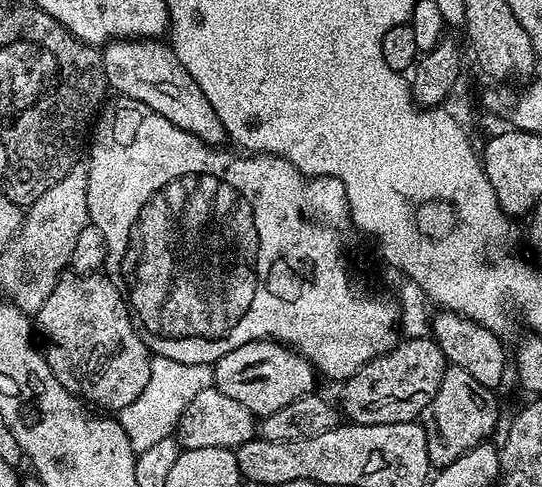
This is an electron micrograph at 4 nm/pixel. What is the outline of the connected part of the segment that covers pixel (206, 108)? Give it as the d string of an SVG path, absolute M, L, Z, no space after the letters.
M156 38L139 40L113 40L103 45L102 55L104 69L108 79L108 87L117 97L125 96L134 102L142 102L142 106L150 106L154 114L162 114L162 118L174 122L182 130L194 134L203 144L220 146L228 140L226 130L222 126L222 118L214 114L214 106L202 94L202 86L194 82L192 75L178 62L175 52L167 43Z

